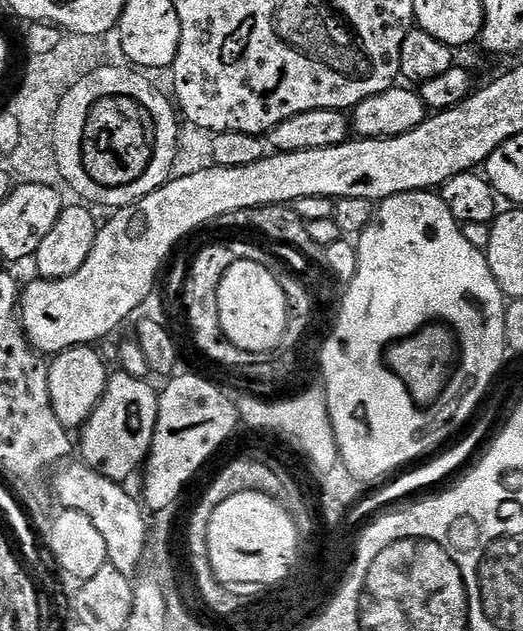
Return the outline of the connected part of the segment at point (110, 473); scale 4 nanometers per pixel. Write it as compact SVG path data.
M122 371L112 372L101 400L81 426L77 437L77 449L86 463L105 461L105 471L100 474L109 480L127 483L135 472L144 468L147 454L151 451L153 435L159 418L159 393L150 385L150 380L134 377Z

